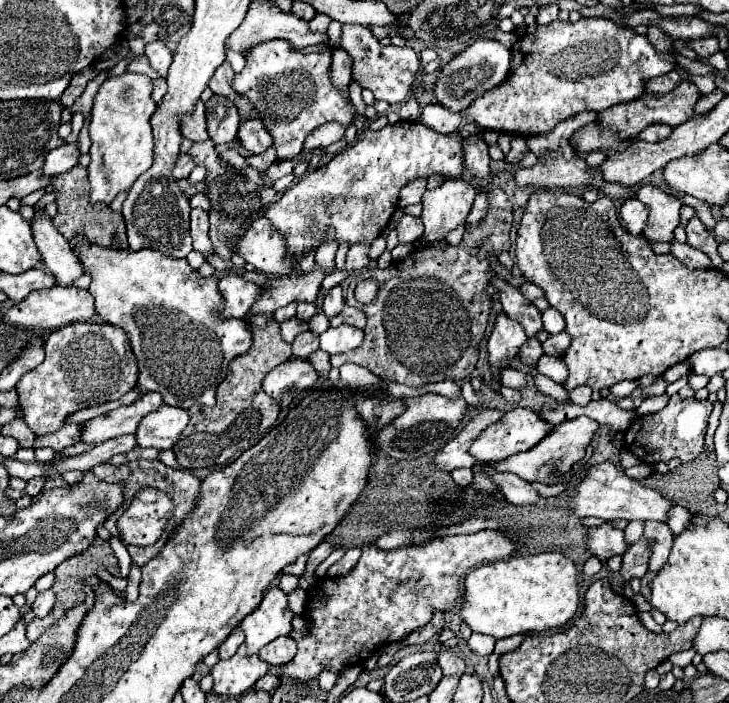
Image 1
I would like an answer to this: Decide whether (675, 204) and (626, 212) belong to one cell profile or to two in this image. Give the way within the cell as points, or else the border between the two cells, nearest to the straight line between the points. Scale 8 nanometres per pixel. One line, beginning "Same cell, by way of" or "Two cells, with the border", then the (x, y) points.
Two cells, with the border (634, 196), (637, 199), (639, 199), (639, 201), (645, 203), (645, 205), (649, 208), (648, 221), (645, 229), (643, 229), (642, 235)

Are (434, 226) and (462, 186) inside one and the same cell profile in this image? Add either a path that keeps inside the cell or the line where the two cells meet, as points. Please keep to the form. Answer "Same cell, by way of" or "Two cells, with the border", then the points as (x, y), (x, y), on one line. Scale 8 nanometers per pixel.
Same cell, by way of (440, 198)

